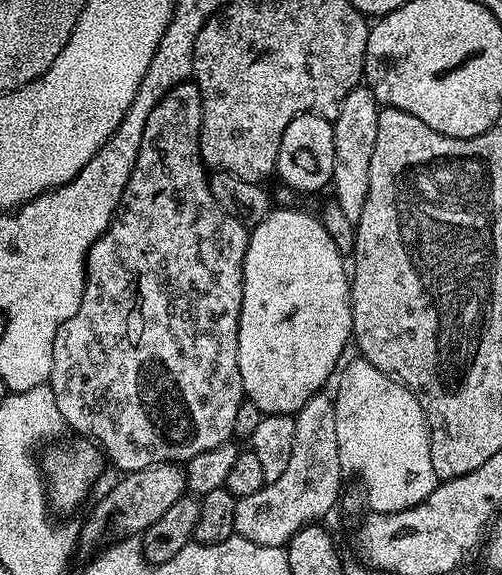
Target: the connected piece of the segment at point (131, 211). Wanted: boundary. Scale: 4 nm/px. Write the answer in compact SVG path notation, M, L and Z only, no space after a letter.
M194 81L177 84L173 89L169 89L169 93L165 93L165 97L161 97L161 101L157 101L156 107L153 108L153 113L149 113L149 121L145 121L145 133L141 136L141 153L137 153L137 165L133 165L133 173L129 177L129 185L125 185L125 193L121 197L119 208L115 211L115 216L111 218L111 224L108 225L106 233L87 251L87 282L83 285L80 308L77 309L77 313L73 314L73 317L70 317L57 329L56 339L53 341L52 373L49 385L53 389L53 397L57 397L57 409L61 409L63 422L70 430L71 427L75 430L74 434L76 436L89 439L92 443L98 445L105 456L106 462L110 466L112 463L119 470L119 473L145 469L149 465L157 465L158 463L182 464L186 460L197 457L197 453L205 453L205 449L213 449L217 445L228 442L235 433L233 420L237 417L237 409L245 401L241 369L239 368L239 318L241 317L241 301L243 300L243 262L247 252L249 231L240 219L225 213L225 209L221 209L221 205L217 205L217 201L213 197L209 168L204 163L199 152L199 126L202 124L203 102L201 101L199 87Z

